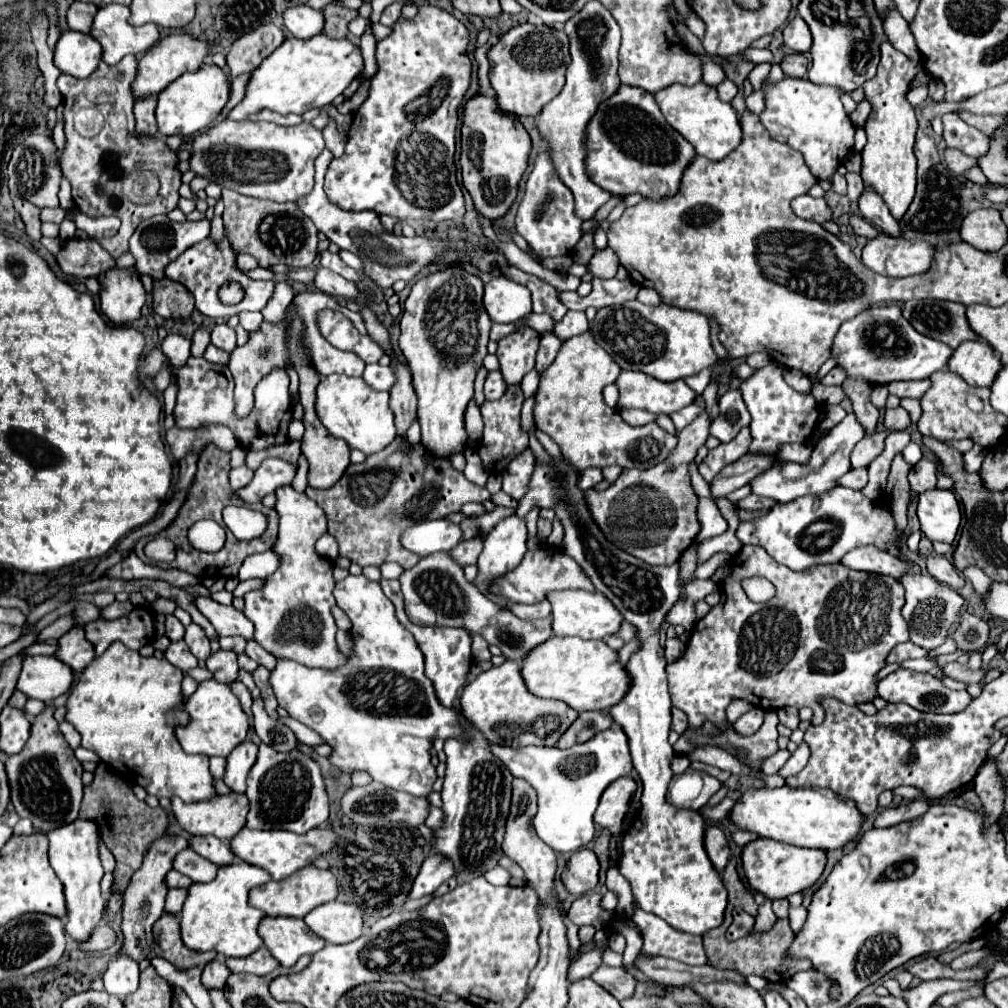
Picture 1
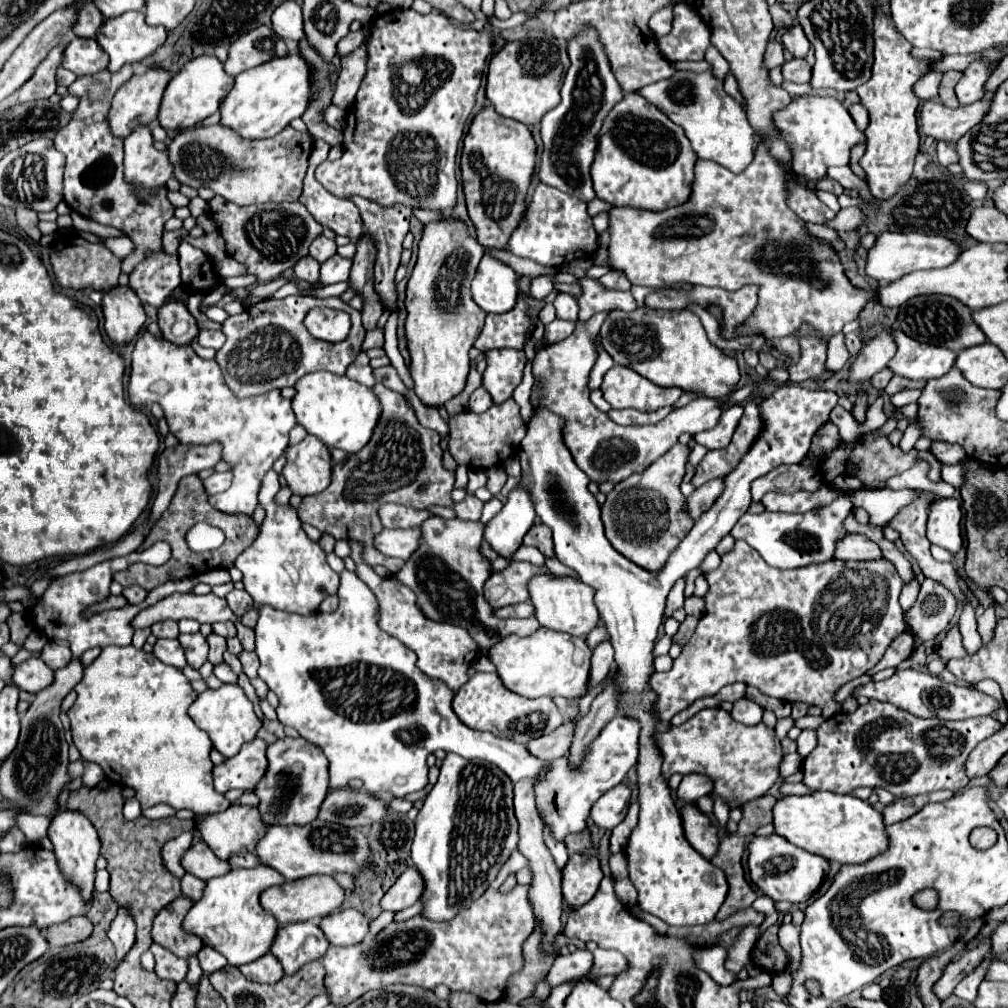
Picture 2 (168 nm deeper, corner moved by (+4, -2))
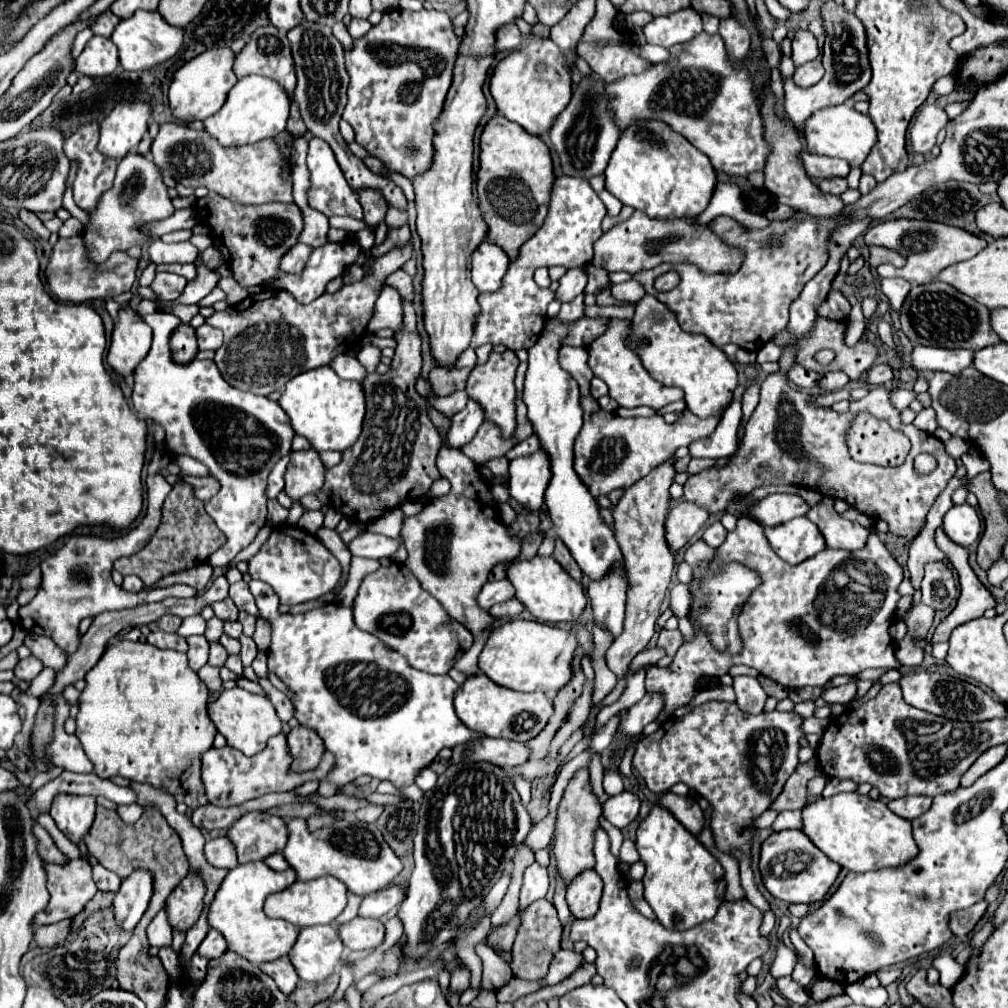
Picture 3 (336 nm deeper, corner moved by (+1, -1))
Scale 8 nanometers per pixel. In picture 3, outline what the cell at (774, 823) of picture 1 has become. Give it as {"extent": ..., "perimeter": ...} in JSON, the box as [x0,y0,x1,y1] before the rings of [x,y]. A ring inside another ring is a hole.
{"extent":[804,792,918,872],"perimeter":[[[856,792],[818,798],[804,806],[804,834],[834,862],[850,872],[870,872],[898,868],[916,858],[918,846],[912,836],[910,820],[896,816],[880,800]]]}

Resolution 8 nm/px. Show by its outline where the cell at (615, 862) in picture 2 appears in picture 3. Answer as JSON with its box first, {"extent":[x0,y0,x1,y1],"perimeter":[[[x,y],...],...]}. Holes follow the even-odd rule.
{"extent":[620,840,640,864],"perimeter":[[[624,840],[622,848],[620,848],[620,858],[622,858],[624,862],[628,862],[628,864],[638,862],[640,856],[638,856],[638,850],[636,850],[636,846],[634,846],[632,840]]]}

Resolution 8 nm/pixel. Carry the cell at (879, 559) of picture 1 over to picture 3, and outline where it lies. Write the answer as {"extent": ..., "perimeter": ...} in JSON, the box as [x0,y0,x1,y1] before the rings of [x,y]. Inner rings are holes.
{"extent":[806,498,870,550],"perimeter":[[[824,498],[820,504],[810,508],[806,518],[818,526],[826,540],[826,546],[834,550],[856,550],[864,546],[870,534],[868,528],[838,516],[832,498]]]}

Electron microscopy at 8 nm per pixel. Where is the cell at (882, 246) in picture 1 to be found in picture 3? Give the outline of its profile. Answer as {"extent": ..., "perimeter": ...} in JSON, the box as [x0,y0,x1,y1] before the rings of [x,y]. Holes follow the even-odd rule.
{"extent":[864,218,988,284],"perimeter":[[[898,218],[898,220],[886,220],[878,222],[876,226],[868,228],[864,234],[864,242],[868,246],[884,246],[890,250],[896,250],[900,256],[906,258],[906,264],[902,268],[896,268],[892,264],[882,264],[878,266],[878,276],[880,278],[904,278],[910,284],[928,284],[940,274],[944,268],[968,260],[976,256],[982,248],[988,246],[988,242],[976,234],[970,234],[968,230],[962,230],[958,226],[942,224],[942,222],[932,222],[932,220],[910,220],[910,218]]]}

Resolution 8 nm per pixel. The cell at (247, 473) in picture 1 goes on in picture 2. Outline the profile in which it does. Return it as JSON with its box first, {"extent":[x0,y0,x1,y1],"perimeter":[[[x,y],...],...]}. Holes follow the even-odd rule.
{"extent":[205,471,233,495],"perimeter":[[[227,471],[227,473],[213,473],[211,477],[205,479],[205,491],[207,495],[215,495],[215,493],[221,493],[225,491],[233,481],[233,473]]]}

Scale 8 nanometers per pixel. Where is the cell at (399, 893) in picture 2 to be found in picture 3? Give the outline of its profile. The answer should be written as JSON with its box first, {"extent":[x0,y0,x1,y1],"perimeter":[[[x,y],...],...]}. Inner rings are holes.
{"extent":[358,886,404,918],"perimeter":[[[390,886],[390,888],[384,888],[380,892],[374,892],[374,894],[368,894],[364,896],[360,908],[358,908],[358,916],[362,918],[382,918],[390,912],[394,912],[398,908],[398,904],[402,902],[404,898],[404,890],[400,886]]]}

